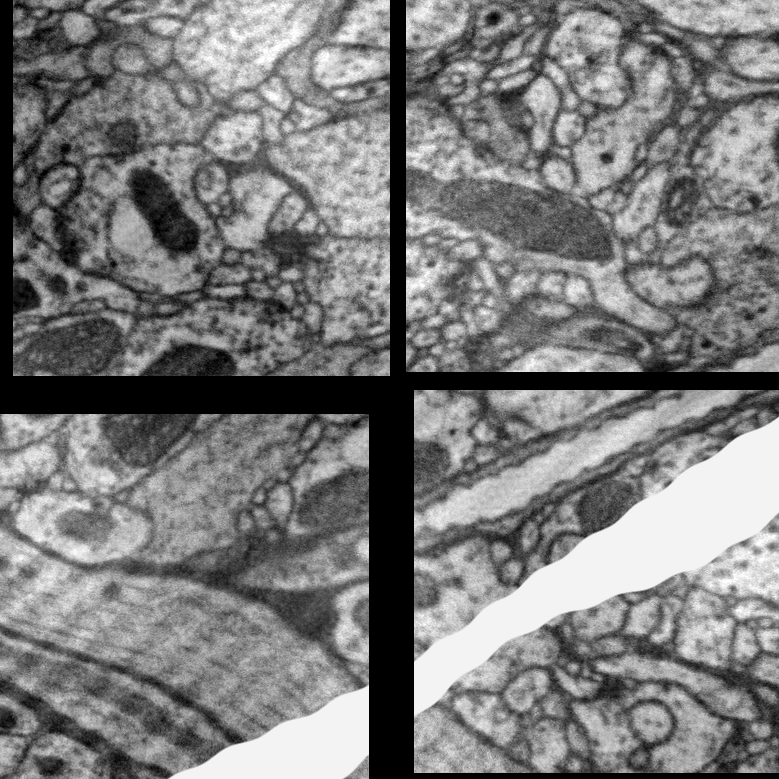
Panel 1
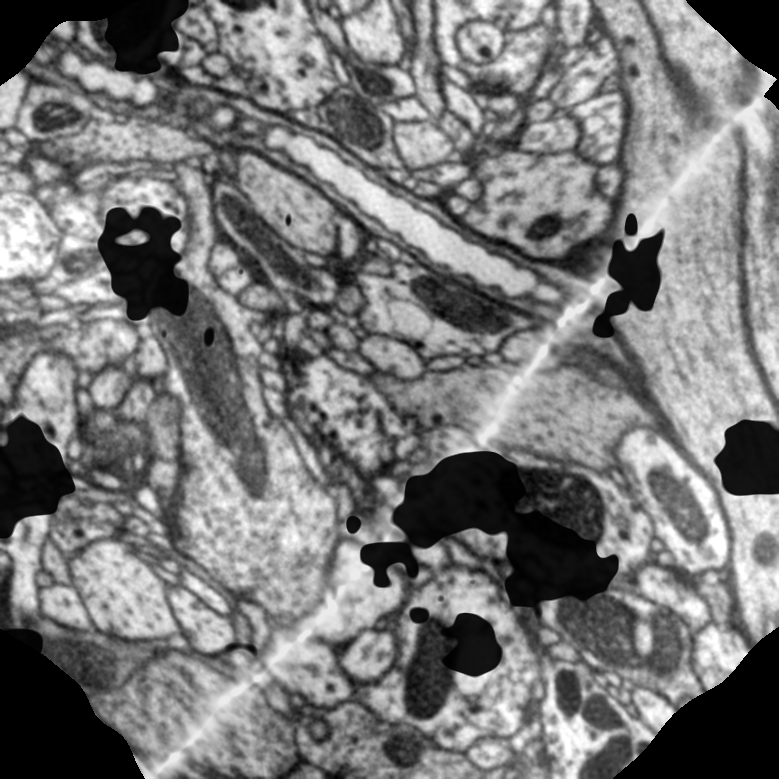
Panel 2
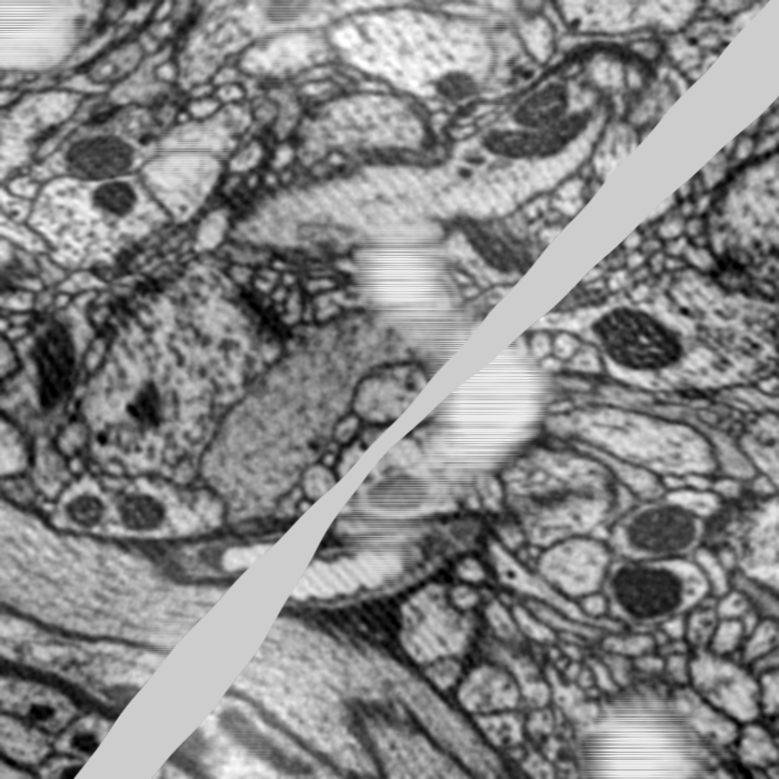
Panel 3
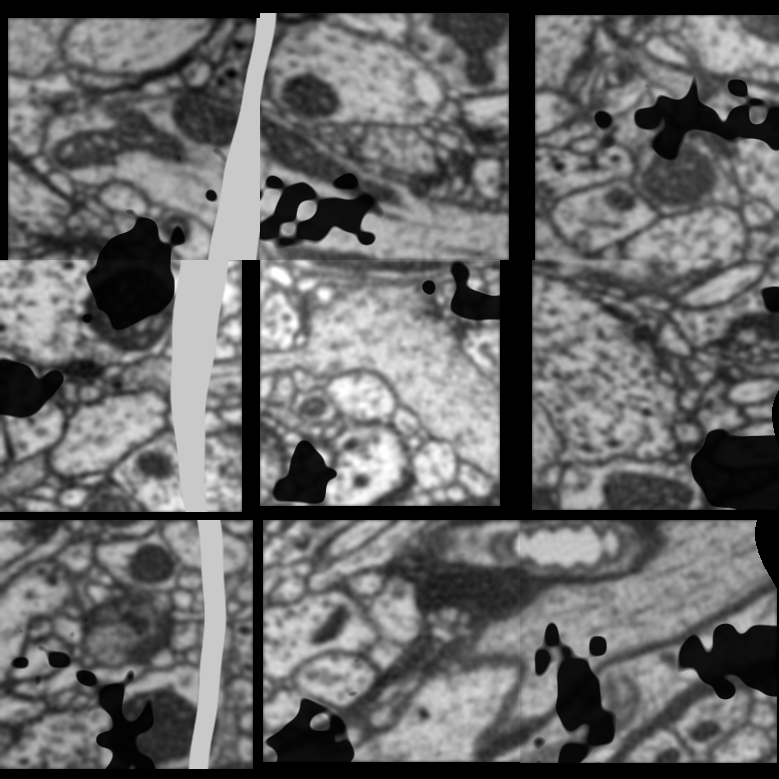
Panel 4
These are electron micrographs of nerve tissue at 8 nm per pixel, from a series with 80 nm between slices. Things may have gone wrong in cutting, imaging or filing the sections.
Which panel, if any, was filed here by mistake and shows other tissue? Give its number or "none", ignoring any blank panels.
none

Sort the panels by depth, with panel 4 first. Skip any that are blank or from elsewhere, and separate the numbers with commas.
4, 3, 2, 1

